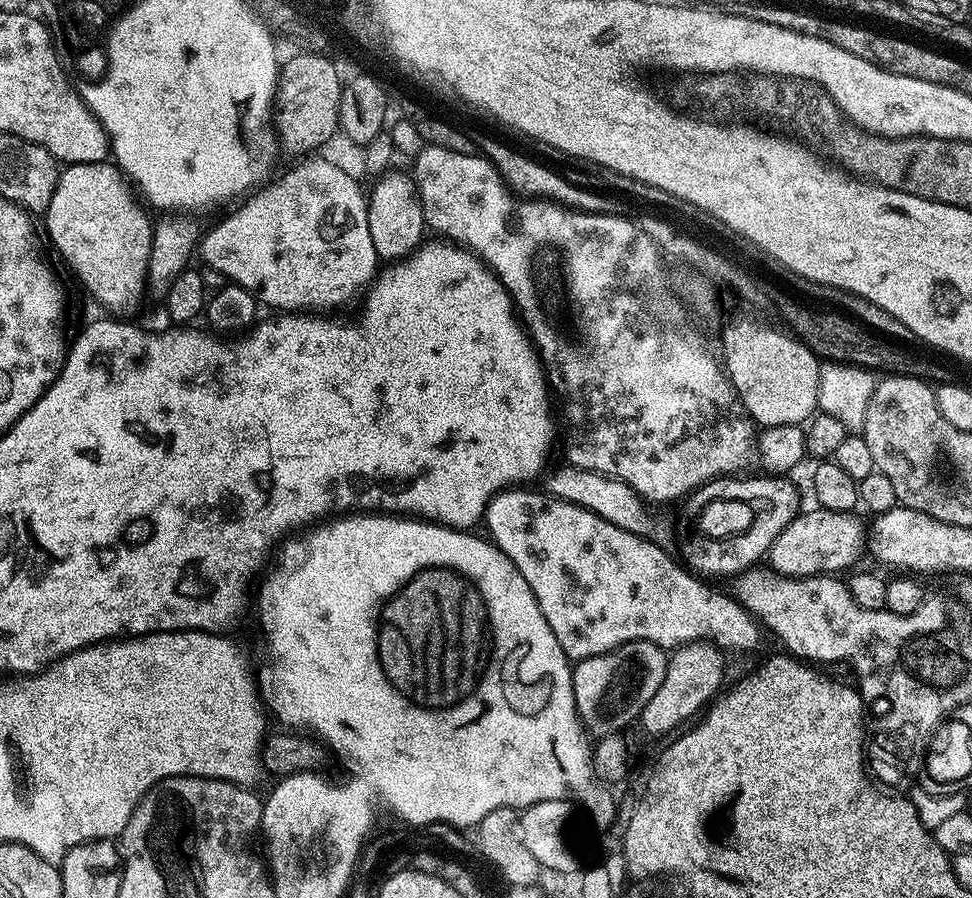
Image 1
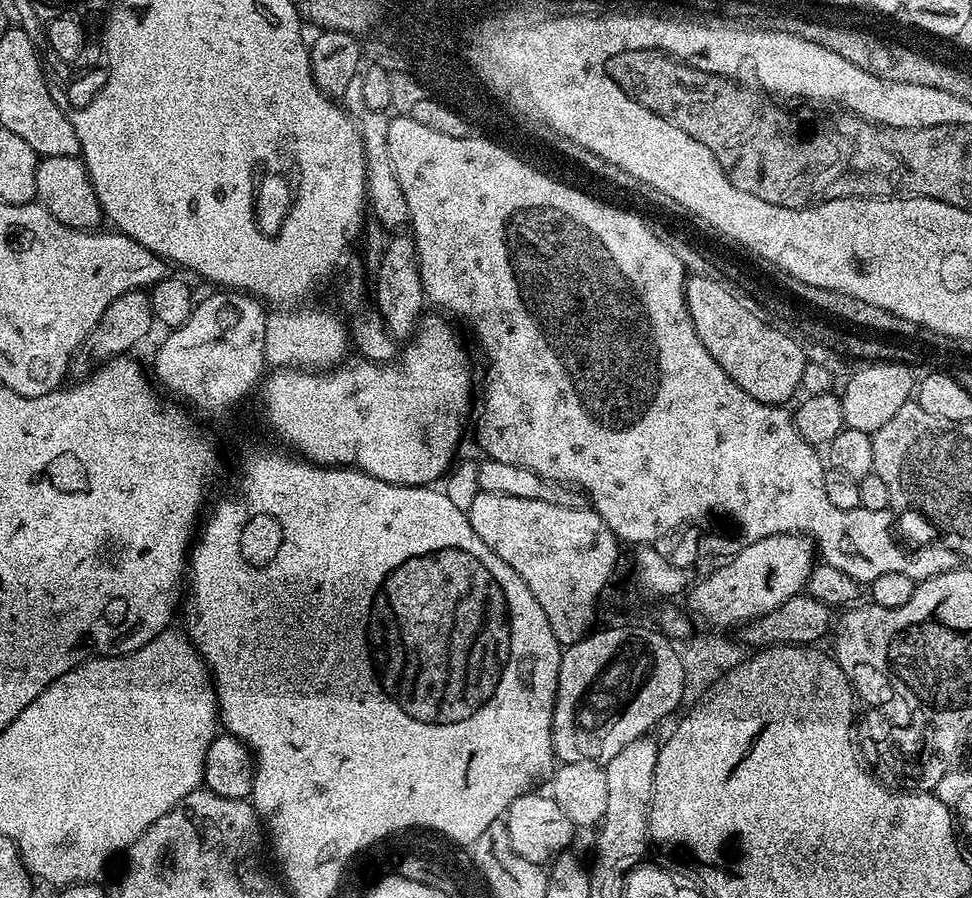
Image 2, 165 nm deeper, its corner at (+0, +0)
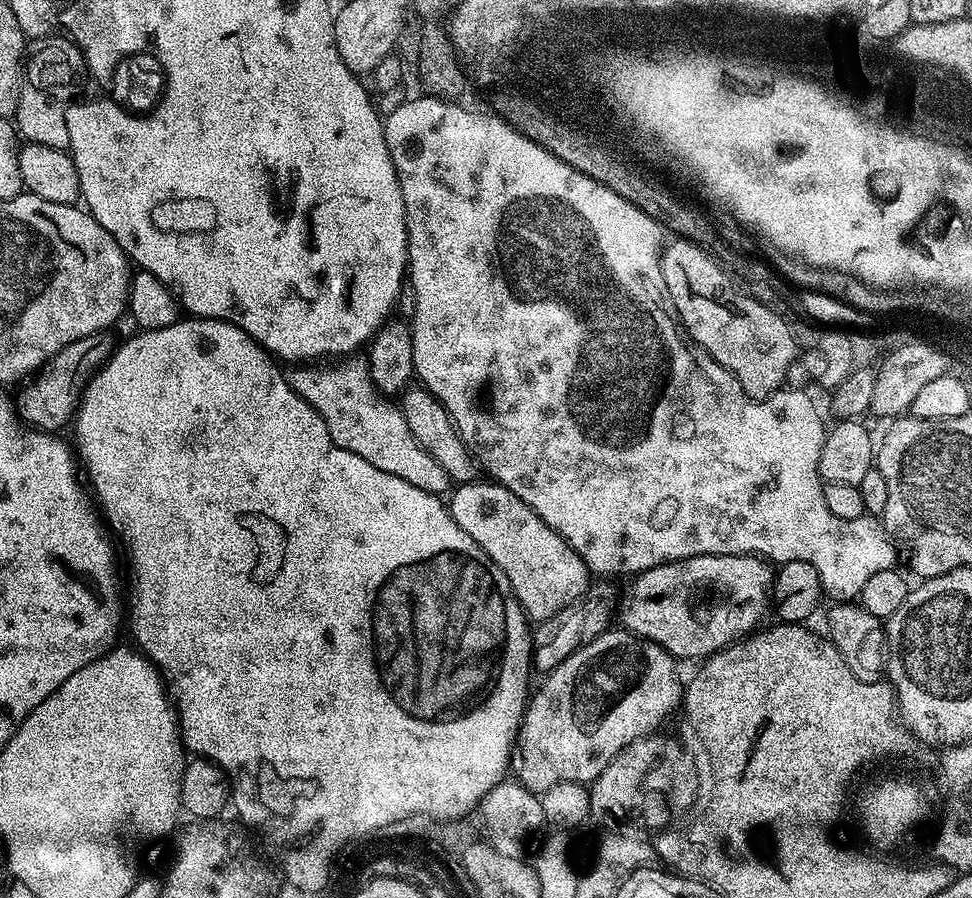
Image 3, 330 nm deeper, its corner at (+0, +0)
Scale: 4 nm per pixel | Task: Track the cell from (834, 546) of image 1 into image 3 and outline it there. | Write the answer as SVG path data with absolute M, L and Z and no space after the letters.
M751 554L691 556L639 573L631 581L632 589L618 616L624 619L627 631L654 641L673 658L707 658L747 637L757 627L764 608L766 612L769 607L773 579L773 569Z

